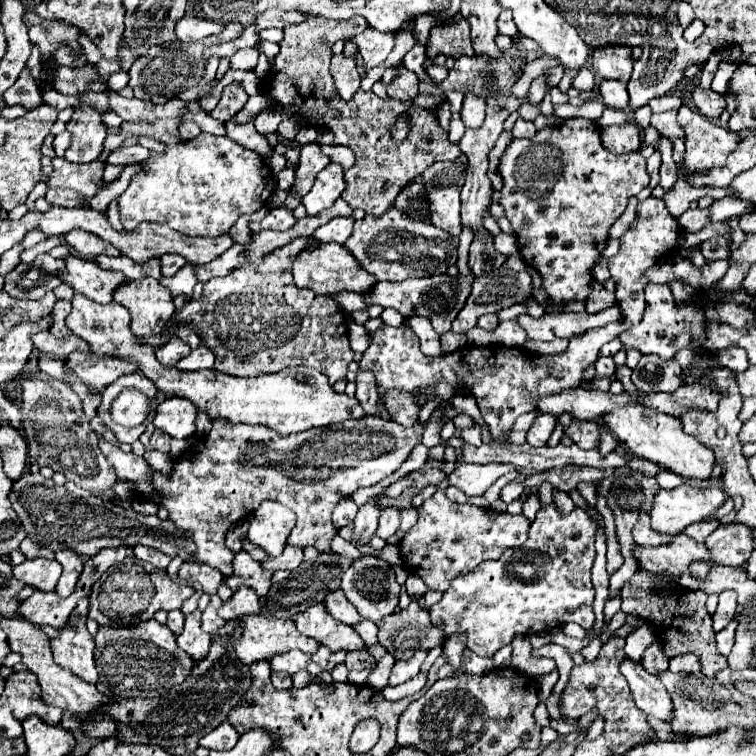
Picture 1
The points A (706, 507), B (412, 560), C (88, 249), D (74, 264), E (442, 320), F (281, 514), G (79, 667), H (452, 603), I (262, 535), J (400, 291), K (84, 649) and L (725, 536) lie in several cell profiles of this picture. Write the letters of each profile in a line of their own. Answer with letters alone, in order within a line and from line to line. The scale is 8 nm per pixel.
A
B
C
D
E J
F I
G K
H
L

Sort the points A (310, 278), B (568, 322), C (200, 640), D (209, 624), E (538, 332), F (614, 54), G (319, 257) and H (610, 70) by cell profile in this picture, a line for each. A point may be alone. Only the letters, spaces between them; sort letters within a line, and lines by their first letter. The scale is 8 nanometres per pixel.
A G
B E
C
D
F H

